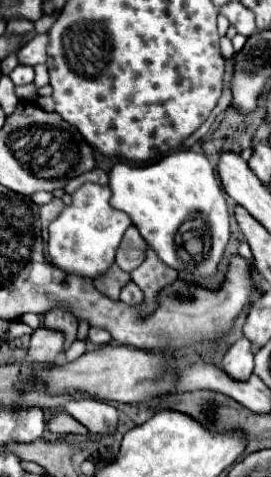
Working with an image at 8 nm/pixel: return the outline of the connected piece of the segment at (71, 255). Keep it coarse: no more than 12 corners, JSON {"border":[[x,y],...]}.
{"border":[[85,183],[49,225],[51,265],[97,279],[131,225]]}

